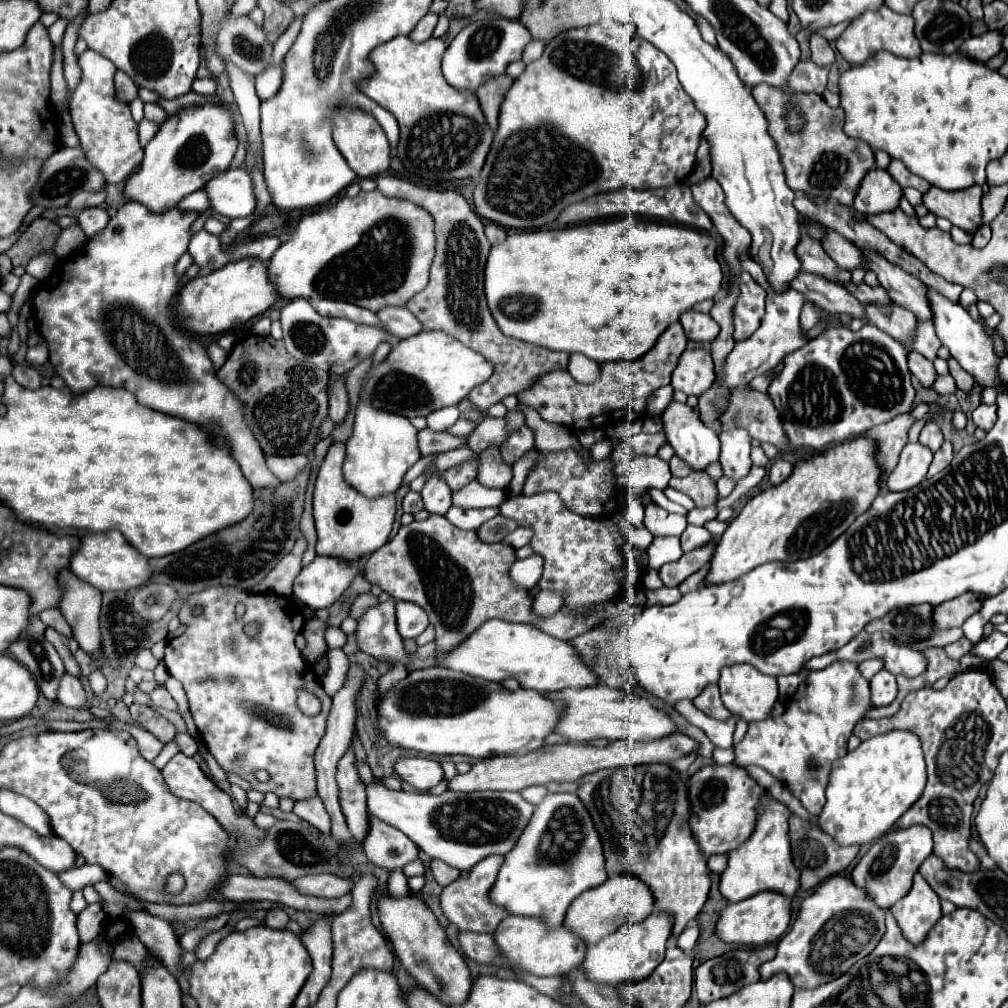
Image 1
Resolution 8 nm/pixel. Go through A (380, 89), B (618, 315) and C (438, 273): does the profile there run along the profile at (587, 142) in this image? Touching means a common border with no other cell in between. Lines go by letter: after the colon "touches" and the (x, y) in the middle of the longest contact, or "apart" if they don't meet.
A: touches (486, 155)
B: touches (535, 229)
C: touches (476, 211)

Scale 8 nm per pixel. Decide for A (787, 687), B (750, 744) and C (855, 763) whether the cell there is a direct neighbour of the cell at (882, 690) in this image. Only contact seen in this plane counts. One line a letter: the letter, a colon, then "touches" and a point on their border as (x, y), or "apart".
A: apart
B: touches (869, 693)
C: apart

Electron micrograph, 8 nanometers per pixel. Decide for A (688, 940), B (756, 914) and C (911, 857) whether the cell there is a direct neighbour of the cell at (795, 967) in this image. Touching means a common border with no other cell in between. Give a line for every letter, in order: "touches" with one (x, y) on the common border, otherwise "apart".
A: apart
B: touches (784, 933)
C: touches (865, 893)

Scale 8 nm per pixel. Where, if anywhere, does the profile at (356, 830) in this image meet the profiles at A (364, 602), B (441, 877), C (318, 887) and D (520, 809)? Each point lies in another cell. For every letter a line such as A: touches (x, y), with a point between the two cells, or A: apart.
A: apart
B: apart
C: apart
D: touches (365, 799)

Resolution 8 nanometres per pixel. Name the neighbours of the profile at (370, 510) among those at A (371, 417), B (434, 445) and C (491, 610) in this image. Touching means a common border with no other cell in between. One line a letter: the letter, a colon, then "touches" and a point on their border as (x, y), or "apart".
A: touches (353, 486)
B: apart
C: touches (376, 550)

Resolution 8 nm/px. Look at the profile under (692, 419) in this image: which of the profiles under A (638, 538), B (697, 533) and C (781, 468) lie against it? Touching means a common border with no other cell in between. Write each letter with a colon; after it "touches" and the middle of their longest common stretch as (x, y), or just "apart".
A: apart
B: apart
C: apart

